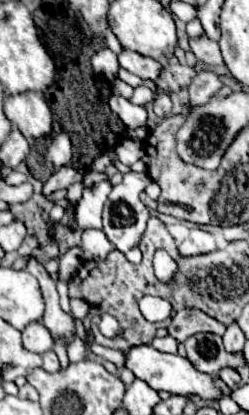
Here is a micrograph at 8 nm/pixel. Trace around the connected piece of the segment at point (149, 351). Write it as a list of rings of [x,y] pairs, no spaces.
[[[140,344],[140,346],[132,346],[126,354],[124,354],[124,366],[140,380],[144,380],[150,388],[154,390],[166,390],[170,394],[182,394],[182,396],[190,396],[190,394],[198,394],[202,398],[220,398],[220,390],[212,384],[212,376],[198,372],[190,360],[178,356],[178,354],[166,354],[160,352],[156,348],[152,348],[150,344]]]

